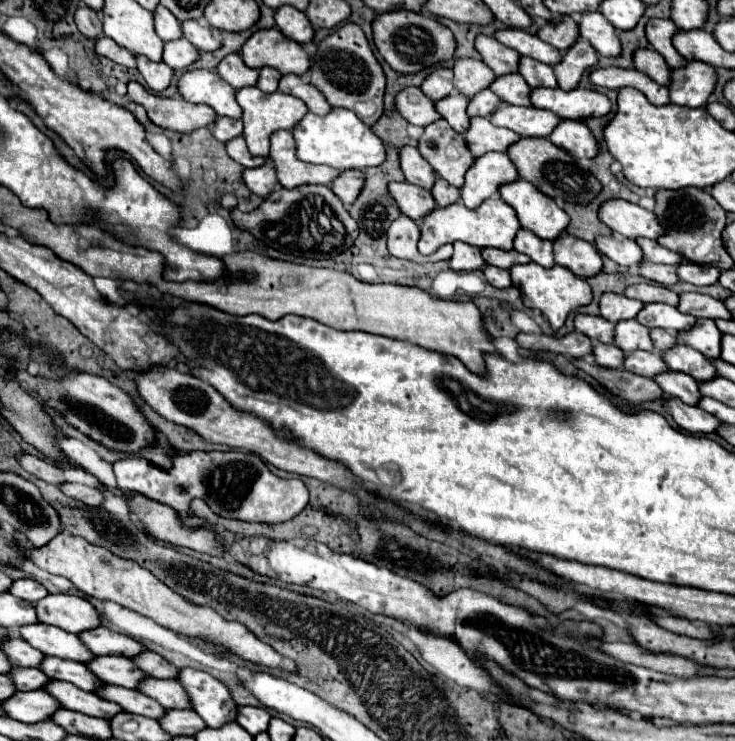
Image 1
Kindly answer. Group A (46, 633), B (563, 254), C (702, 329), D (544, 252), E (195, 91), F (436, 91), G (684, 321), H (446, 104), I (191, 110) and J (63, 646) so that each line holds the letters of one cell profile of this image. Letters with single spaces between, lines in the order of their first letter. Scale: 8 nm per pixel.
A J
B
C
D
E
F
G
H
I

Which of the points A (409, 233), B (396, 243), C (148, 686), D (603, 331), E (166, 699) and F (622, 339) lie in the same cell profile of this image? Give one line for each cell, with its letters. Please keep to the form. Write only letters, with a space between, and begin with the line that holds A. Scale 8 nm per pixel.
A B
C E
D
F

